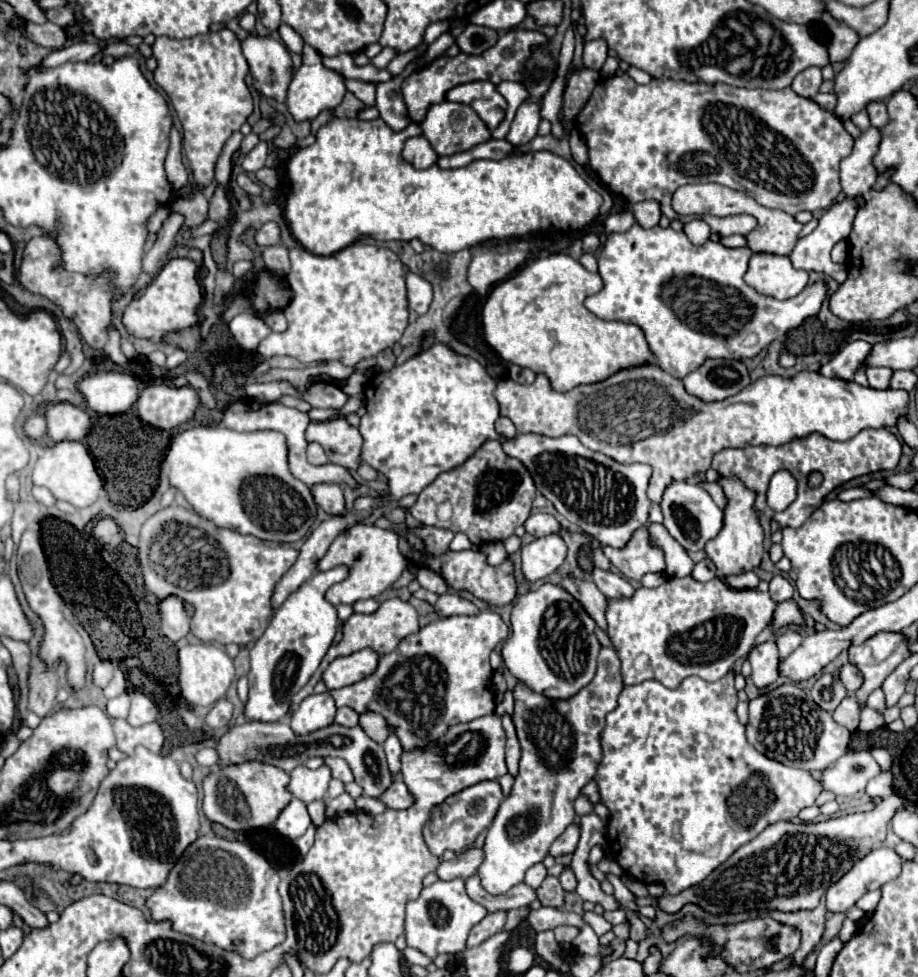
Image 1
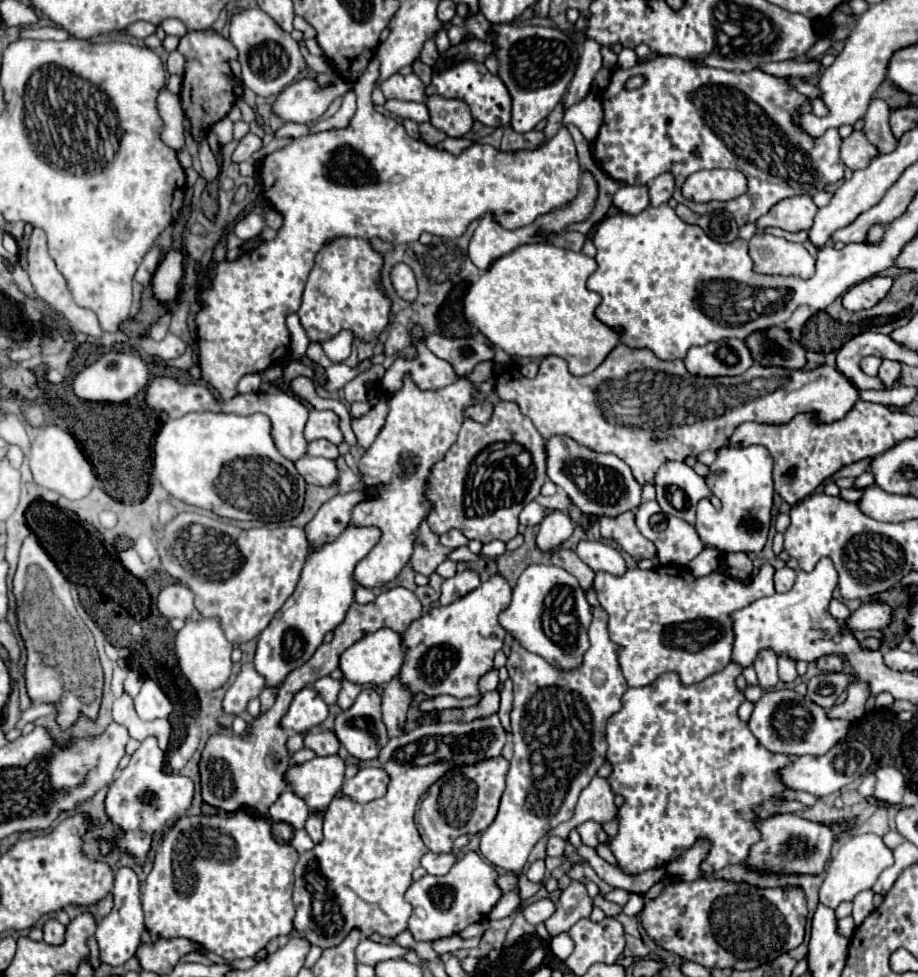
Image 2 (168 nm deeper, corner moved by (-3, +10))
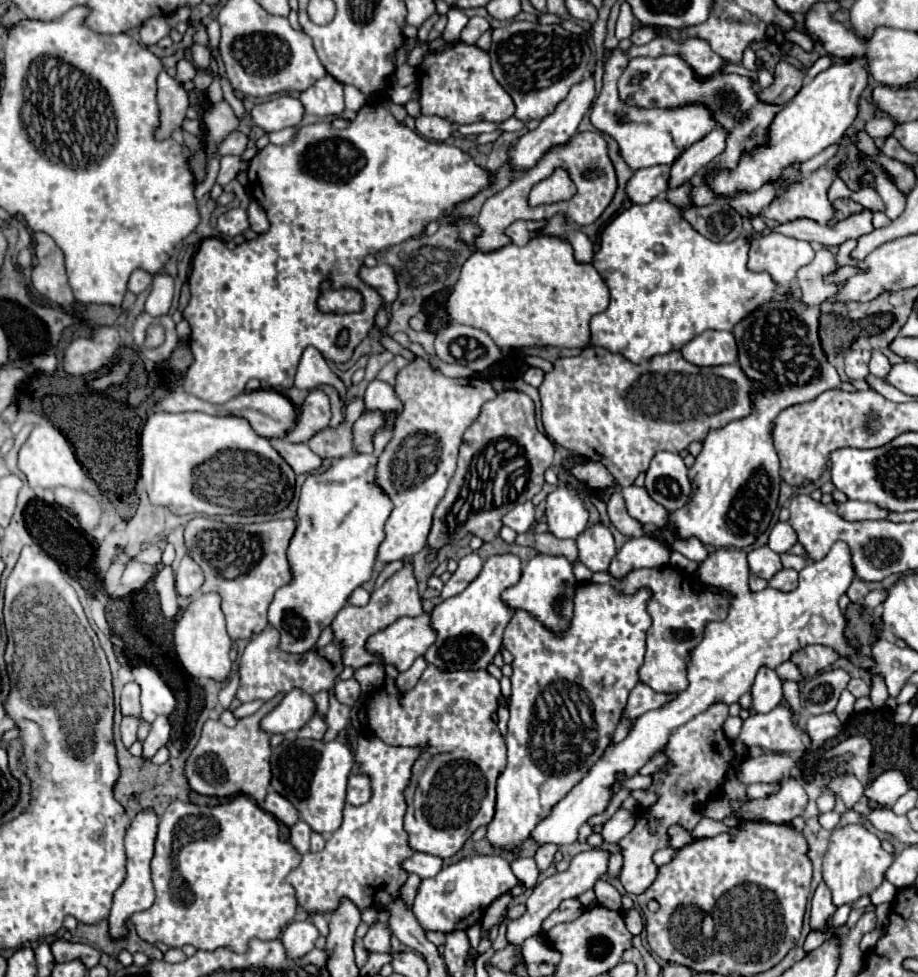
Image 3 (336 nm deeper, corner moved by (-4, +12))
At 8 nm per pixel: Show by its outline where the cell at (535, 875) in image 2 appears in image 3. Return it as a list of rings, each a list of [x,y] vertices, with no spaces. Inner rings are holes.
[[[522,856],[514,858],[512,870],[524,888],[532,888],[538,880],[538,868],[536,868],[536,862],[532,858],[522,858]]]

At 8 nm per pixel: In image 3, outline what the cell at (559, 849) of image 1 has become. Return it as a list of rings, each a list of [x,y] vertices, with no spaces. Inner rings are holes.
[[[544,844],[544,846],[540,846],[538,850],[536,850],[536,856],[534,856],[534,860],[536,860],[536,866],[538,866],[538,870],[546,870],[552,862],[554,862],[554,854],[556,854],[556,846],[554,844]]]

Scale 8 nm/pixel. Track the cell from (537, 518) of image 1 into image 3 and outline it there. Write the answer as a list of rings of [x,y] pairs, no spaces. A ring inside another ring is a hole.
[[[532,502],[518,504],[508,514],[504,514],[502,522],[504,526],[510,526],[516,532],[526,532],[534,524],[534,504]]]

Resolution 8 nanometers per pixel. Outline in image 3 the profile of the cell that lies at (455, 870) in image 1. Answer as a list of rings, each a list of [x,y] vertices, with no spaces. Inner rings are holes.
[[[414,852],[408,860],[404,860],[402,864],[402,870],[406,870],[408,874],[416,874],[420,878],[430,878],[430,876],[436,876],[442,868],[442,860],[436,858],[436,856],[428,856],[428,854],[422,854],[422,852]]]

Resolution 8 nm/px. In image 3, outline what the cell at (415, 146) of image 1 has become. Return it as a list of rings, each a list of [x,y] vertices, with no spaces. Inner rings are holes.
[[[418,116],[416,118],[416,132],[428,140],[444,142],[452,136],[452,124],[440,116]]]

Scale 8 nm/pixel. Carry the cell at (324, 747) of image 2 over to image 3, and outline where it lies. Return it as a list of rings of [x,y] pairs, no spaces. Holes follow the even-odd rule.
[[[312,716],[300,730],[298,736],[300,738],[314,738],[314,740],[322,740],[326,732],[326,722],[322,716]]]

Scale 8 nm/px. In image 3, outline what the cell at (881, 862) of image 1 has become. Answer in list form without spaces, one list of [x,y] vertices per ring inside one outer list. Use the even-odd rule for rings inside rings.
[[[848,824],[842,828],[836,828],[830,836],[830,846],[824,856],[824,882],[828,884],[832,892],[834,906],[842,904],[854,904],[860,896],[872,894],[884,880],[886,870],[892,866],[892,854],[888,854],[882,846],[876,834],[872,834],[862,824]]]

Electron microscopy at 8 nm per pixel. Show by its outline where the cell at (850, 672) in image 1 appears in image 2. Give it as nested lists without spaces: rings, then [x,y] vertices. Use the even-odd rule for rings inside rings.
[[[831,654],[831,656],[823,656],[817,660],[819,668],[827,670],[827,672],[843,672],[843,666],[845,666],[845,658],[843,656],[837,656],[837,654]]]

